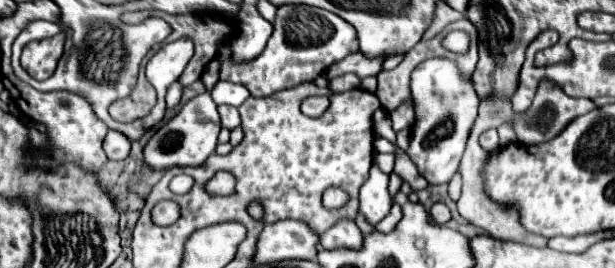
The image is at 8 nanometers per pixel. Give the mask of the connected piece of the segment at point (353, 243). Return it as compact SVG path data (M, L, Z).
M338 221L334 227L330 227L328 231L324 231L320 235L320 245L322 249L352 249L358 251L362 249L362 231L358 229L358 225L354 221Z

